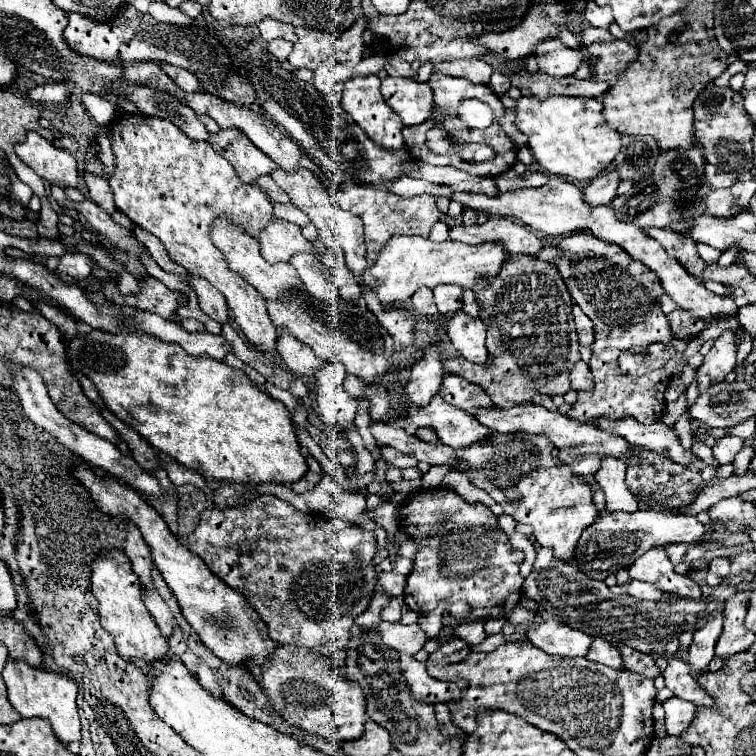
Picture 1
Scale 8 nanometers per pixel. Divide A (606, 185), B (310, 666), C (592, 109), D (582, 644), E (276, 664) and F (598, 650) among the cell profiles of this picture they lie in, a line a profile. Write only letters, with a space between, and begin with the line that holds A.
A
B E
C
D
F

